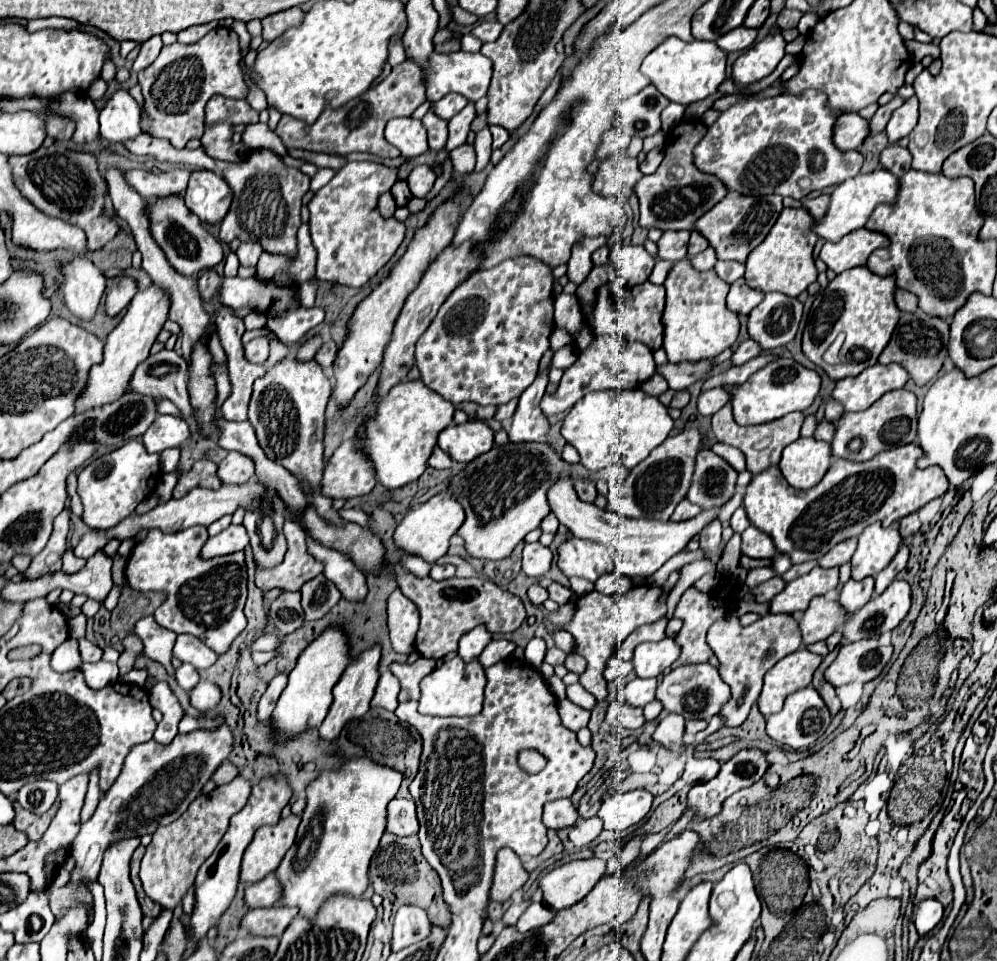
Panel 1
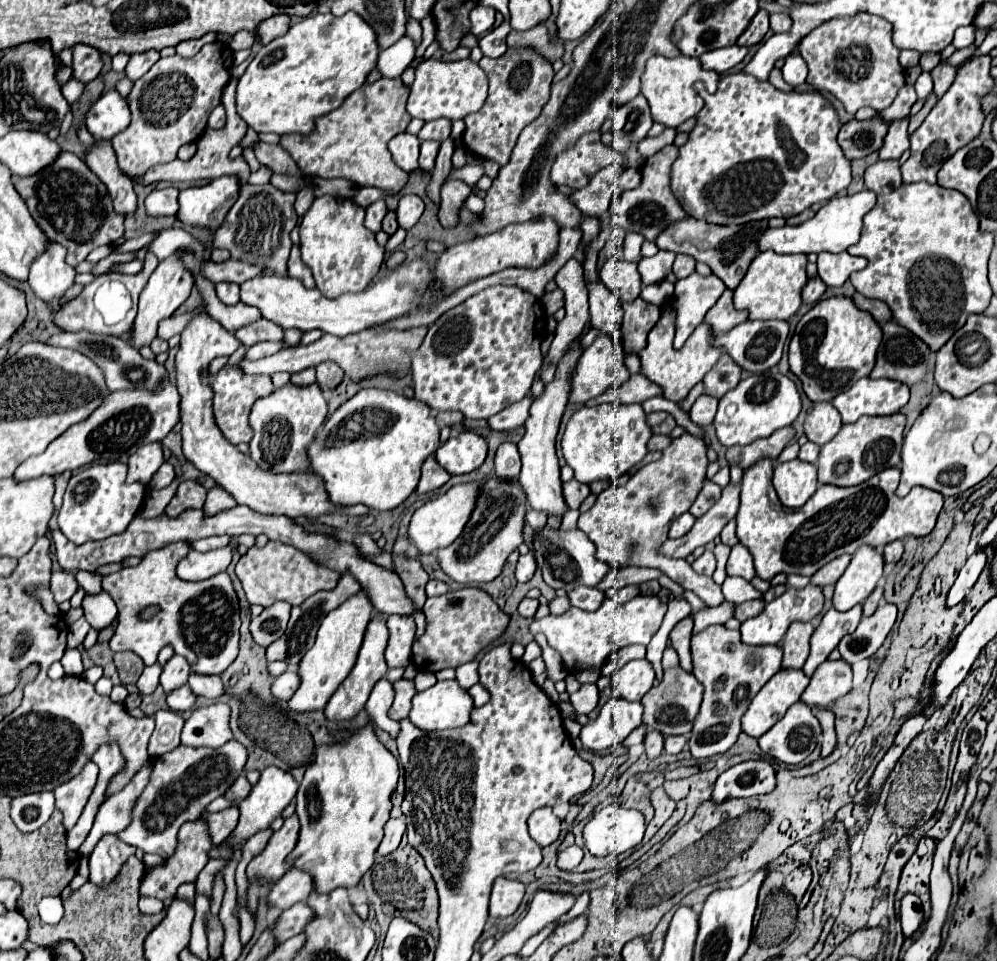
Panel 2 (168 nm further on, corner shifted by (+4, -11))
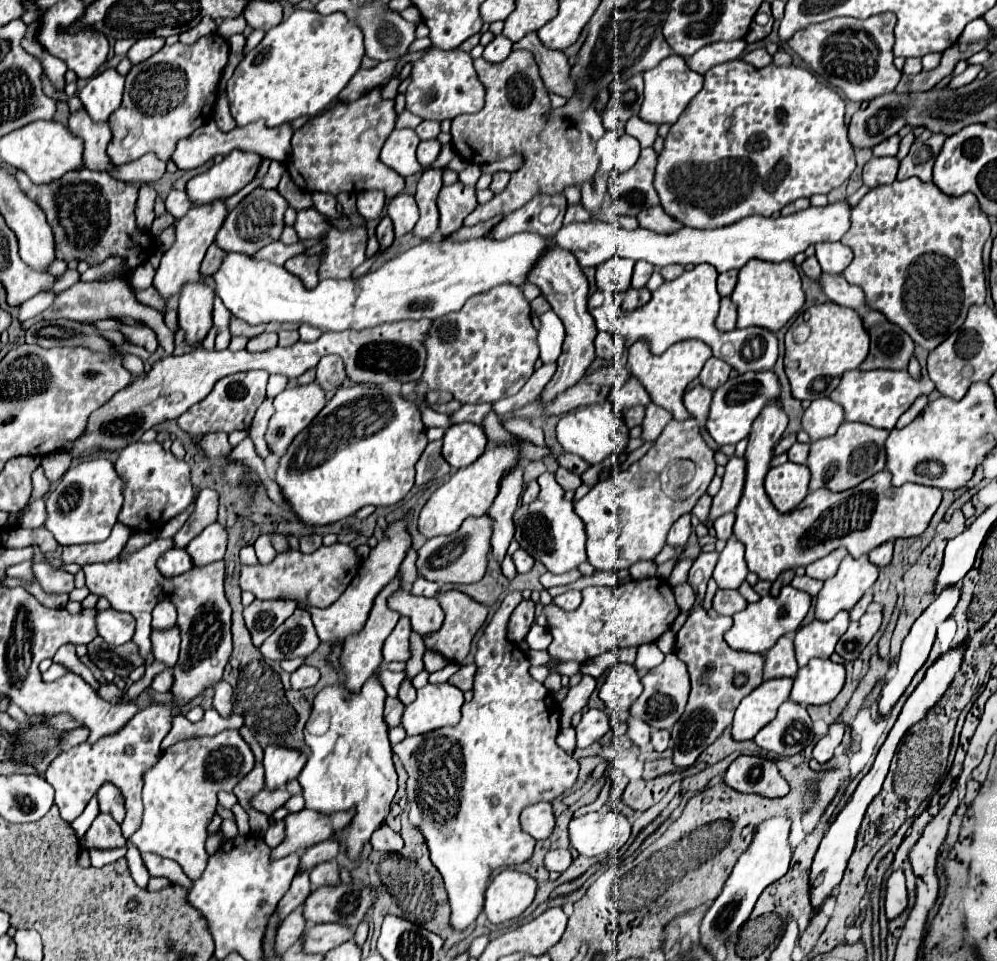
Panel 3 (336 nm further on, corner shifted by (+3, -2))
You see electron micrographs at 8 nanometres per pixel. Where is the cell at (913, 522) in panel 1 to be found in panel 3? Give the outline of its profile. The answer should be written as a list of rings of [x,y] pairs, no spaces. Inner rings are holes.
[[[893,542],[883,544],[883,546],[875,548],[875,550],[871,550],[867,556],[869,556],[871,564],[875,564],[875,566],[887,566],[891,562],[891,556],[893,556]]]

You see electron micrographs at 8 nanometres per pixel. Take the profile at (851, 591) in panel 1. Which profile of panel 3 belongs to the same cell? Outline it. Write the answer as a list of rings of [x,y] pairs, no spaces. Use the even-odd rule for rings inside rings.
[[[839,612],[829,622],[813,620],[795,632],[795,658],[799,666],[805,666],[811,658],[829,658],[837,640],[849,626],[849,612]]]

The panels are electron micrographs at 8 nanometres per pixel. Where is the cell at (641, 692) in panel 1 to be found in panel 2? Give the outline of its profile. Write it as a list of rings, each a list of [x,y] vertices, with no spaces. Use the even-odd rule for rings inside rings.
[[[622,697],[610,699],[594,723],[586,723],[580,731],[580,741],[590,751],[602,751],[622,743],[632,729],[642,723],[644,705],[640,701],[626,701]]]

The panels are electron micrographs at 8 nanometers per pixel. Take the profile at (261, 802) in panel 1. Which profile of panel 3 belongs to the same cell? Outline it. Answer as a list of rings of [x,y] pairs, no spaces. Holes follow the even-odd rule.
[[[269,744],[269,746],[265,746],[263,752],[265,752],[265,756],[263,756],[265,786],[269,790],[281,788],[289,780],[297,778],[307,762],[307,754],[293,750],[293,748],[287,748],[287,746]]]

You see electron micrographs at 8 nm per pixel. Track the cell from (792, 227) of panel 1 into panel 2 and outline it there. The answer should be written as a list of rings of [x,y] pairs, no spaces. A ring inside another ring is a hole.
[[[770,249],[758,253],[734,291],[734,307],[746,309],[750,319],[790,319],[802,305],[800,293],[808,283],[806,263],[806,255],[778,255]]]

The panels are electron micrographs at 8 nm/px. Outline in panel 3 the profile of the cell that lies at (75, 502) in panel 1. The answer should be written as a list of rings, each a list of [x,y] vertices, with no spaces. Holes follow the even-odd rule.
[[[55,452],[55,454],[49,454],[41,460],[41,468],[45,472],[45,476],[49,476],[49,482],[57,482],[65,472],[67,468],[71,466],[71,456],[67,452]]]

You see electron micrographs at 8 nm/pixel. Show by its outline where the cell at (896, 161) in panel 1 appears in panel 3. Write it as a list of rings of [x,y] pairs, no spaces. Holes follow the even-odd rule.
[[[871,158],[863,168],[863,184],[869,188],[891,184],[897,176],[899,160],[897,158]]]

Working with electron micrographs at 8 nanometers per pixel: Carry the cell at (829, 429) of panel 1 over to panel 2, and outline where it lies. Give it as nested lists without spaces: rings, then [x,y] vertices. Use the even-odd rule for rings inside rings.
[[[808,441],[806,445],[802,445],[798,459],[808,461],[808,463],[816,463],[818,461],[818,455],[820,455],[820,445],[814,445],[812,441]]]

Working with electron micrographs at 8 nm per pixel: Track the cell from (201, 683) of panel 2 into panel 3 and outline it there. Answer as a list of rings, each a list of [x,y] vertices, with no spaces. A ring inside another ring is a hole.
[[[221,680],[221,682],[217,682],[217,686],[213,686],[213,690],[215,690],[213,708],[215,708],[223,718],[231,716],[231,714],[233,714],[233,688]]]

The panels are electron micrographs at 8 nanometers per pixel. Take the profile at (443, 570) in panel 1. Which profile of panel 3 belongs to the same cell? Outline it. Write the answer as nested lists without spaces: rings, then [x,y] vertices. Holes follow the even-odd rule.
[[[417,578],[417,580],[413,582],[413,586],[411,586],[409,592],[411,592],[413,596],[427,596],[427,598],[431,598],[431,596],[435,596],[437,588],[439,588],[439,584],[433,584],[433,582],[429,582],[429,580]]]

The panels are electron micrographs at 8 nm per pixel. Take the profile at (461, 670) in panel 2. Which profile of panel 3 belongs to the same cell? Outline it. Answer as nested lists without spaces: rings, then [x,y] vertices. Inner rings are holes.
[[[469,664],[469,666],[461,666],[451,678],[449,678],[449,684],[457,686],[459,690],[467,692],[473,688],[473,672],[475,672],[475,666]]]

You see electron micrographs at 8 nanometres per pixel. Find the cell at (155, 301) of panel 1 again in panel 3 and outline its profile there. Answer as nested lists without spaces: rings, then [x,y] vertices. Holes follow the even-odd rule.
[[[215,200],[211,204],[201,204],[193,206],[181,220],[175,222],[175,242],[173,246],[163,254],[159,270],[155,274],[153,286],[161,292],[161,296],[173,296],[181,290],[183,284],[187,282],[197,282],[199,276],[199,264],[207,252],[207,248],[215,242],[215,236],[219,228],[223,226],[229,210],[225,200]]]

